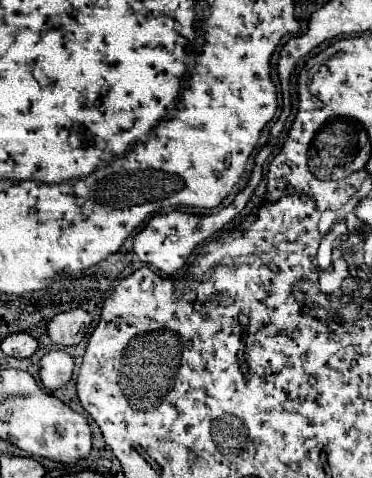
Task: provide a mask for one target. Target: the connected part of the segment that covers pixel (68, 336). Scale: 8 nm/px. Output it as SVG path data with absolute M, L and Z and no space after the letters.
M71 309L55 315L47 325L47 333L51 341L57 345L63 345L63 347L79 345L91 327L91 321L93 319L87 311Z

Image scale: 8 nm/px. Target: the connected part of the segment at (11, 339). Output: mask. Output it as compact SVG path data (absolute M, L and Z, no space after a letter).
M13 333L13 335L7 335L3 341L1 341L1 351L9 357L17 357L17 359L27 359L31 357L35 351L37 351L39 343L33 335L29 333Z

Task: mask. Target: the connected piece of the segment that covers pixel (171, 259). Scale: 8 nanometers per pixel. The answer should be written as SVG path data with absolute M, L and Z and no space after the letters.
M269 145L263 146L260 149L255 157L255 165L251 173L250 181L247 186L236 195L233 203L231 203L229 207L225 207L225 209L221 209L221 211L217 211L217 213L211 213L211 215L201 215L201 217L189 215L189 213L181 213L181 211L171 211L171 213L153 217L153 219L143 227L143 231L135 237L135 247L133 247L133 249L135 249L137 257L139 257L143 263L153 265L155 269L159 269L159 271L163 271L163 273L167 273L167 275L177 273L177 271L185 265L185 261L189 259L191 251L199 245L199 235L201 235L201 241L213 237L219 229L223 229L227 223L231 223L231 221L239 215L239 212L244 209L253 195L253 192L263 179L263 165L271 154L272 148Z

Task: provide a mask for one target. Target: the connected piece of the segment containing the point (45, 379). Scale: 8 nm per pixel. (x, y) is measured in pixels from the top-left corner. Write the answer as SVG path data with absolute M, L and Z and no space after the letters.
M49 351L41 359L41 369L39 369L41 383L51 391L59 389L71 379L73 367L75 367L75 363L73 363L69 353L65 353L65 351Z

